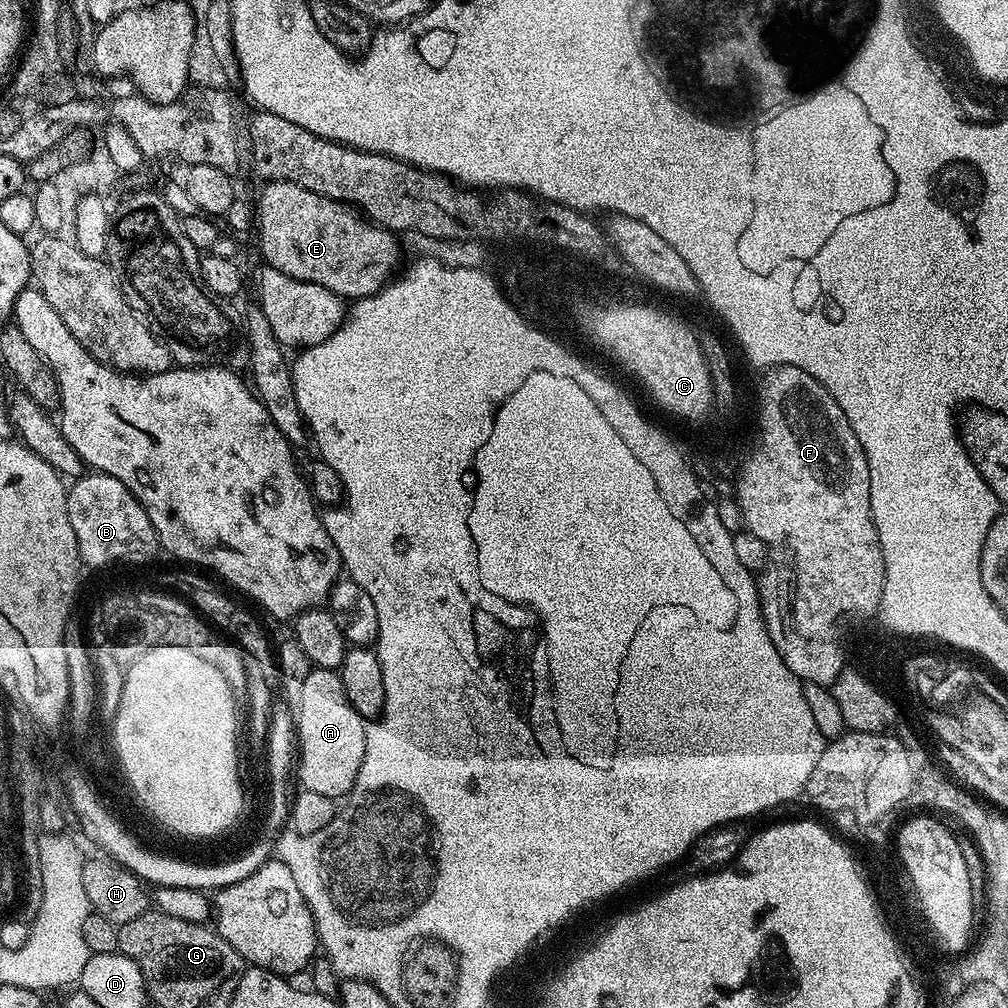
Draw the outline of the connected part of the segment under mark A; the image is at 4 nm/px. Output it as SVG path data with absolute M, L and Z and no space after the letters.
M313 667L302 685L302 698L294 705L294 717L302 788L333 798L347 797L364 761L366 721L350 706L350 698L346 698L333 669Z

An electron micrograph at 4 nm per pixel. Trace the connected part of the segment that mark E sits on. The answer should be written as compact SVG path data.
M270 180L263 187L260 201L254 204L254 224L258 232L260 228L260 252L264 255L263 263L267 267L277 268L282 274L302 282L316 283L341 298L374 296L393 275L392 267L400 260L400 244L396 241L399 239L388 229L373 224L357 209L314 194L294 182Z

